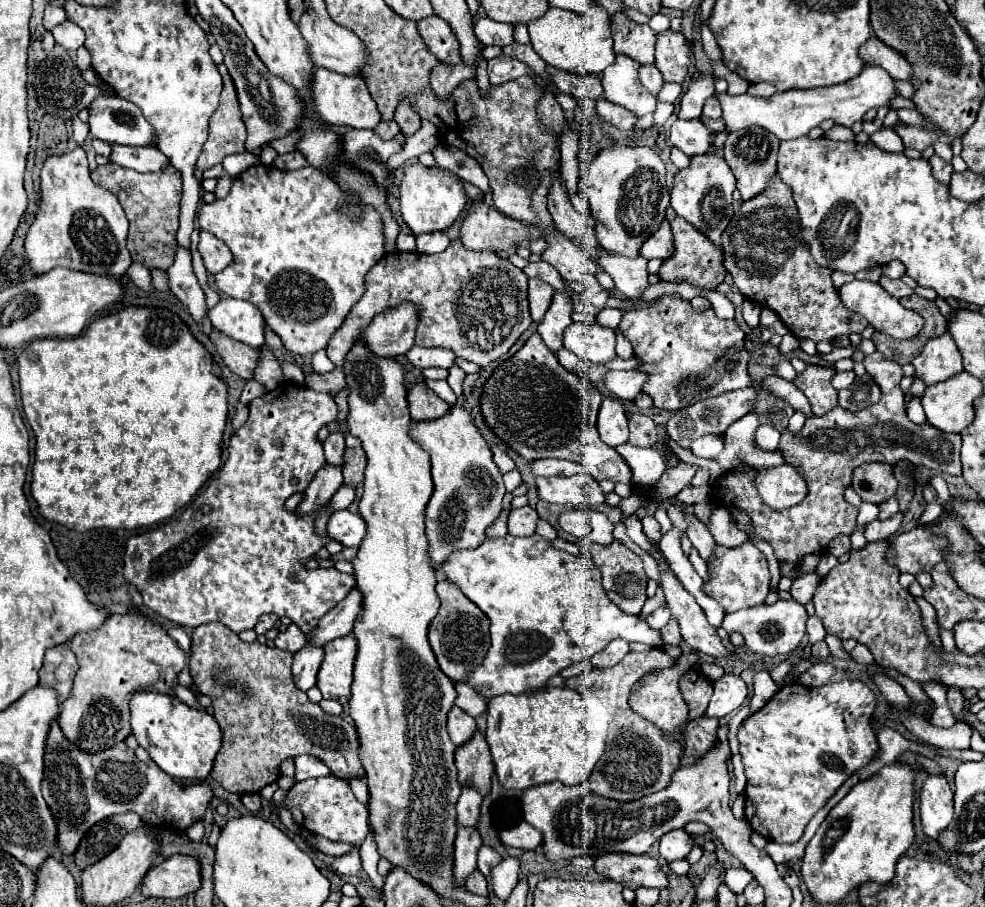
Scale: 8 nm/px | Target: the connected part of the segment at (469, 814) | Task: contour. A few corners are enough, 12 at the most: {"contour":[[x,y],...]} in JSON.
{"contour":[[464,789],[456,803],[458,827],[480,829],[482,795]]}

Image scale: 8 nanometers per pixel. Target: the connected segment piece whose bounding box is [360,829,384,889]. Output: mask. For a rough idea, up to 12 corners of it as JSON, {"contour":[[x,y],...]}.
{"contour":[[368,831],[360,845],[362,869],[380,889],[384,877],[376,871],[380,855],[374,831]]}

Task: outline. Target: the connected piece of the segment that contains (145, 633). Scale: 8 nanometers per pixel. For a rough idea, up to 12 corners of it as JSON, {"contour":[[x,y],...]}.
{"contour":[[138,609],[68,641],[58,725],[98,753],[132,733],[134,693],[172,695],[186,653]]}

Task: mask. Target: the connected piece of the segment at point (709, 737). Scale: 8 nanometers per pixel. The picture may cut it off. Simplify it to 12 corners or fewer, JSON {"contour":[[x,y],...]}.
{"contour":[[720,719],[688,723],[680,765],[696,763],[716,745]]}

